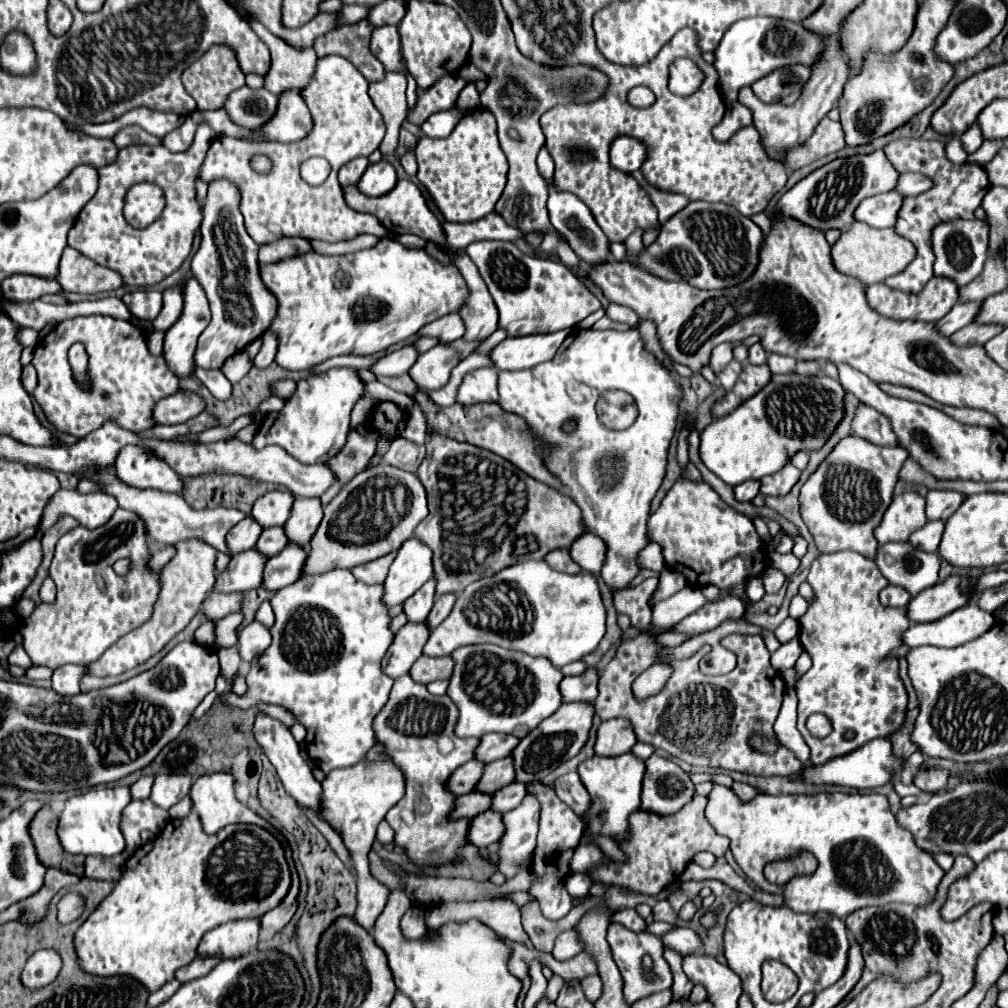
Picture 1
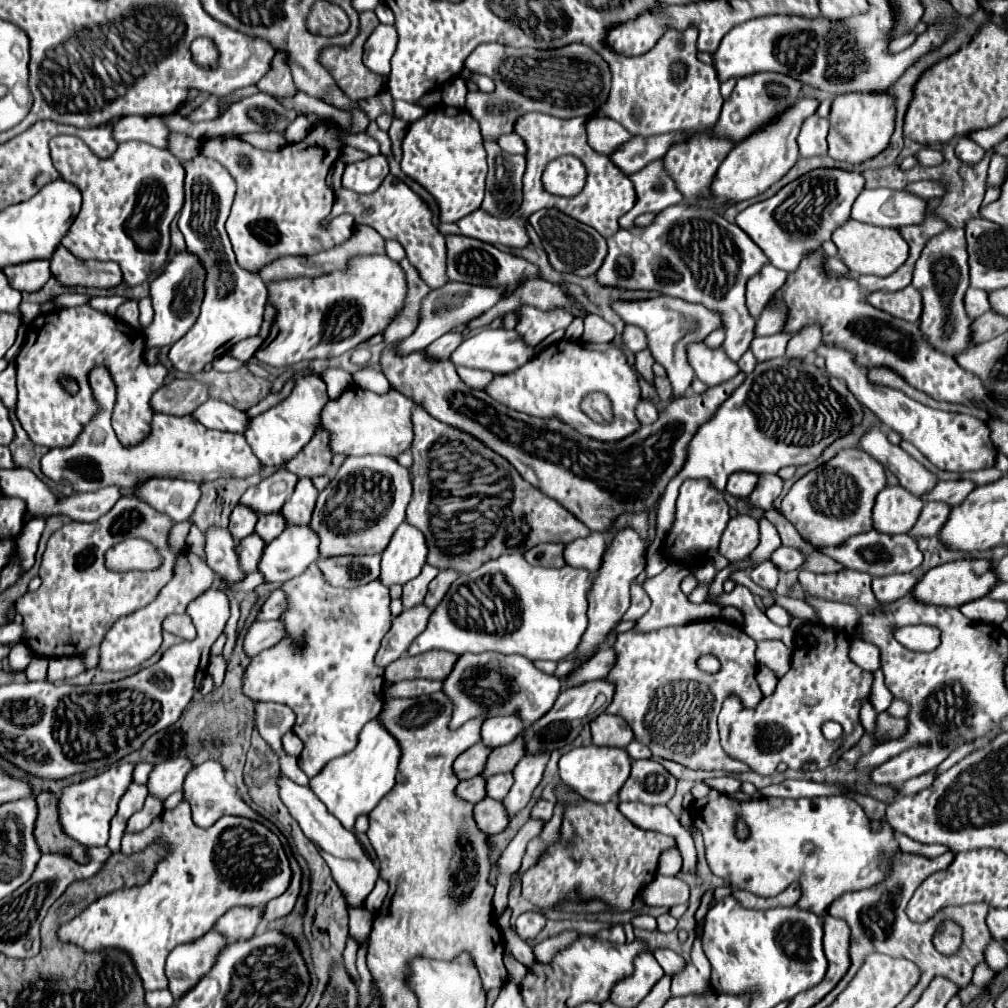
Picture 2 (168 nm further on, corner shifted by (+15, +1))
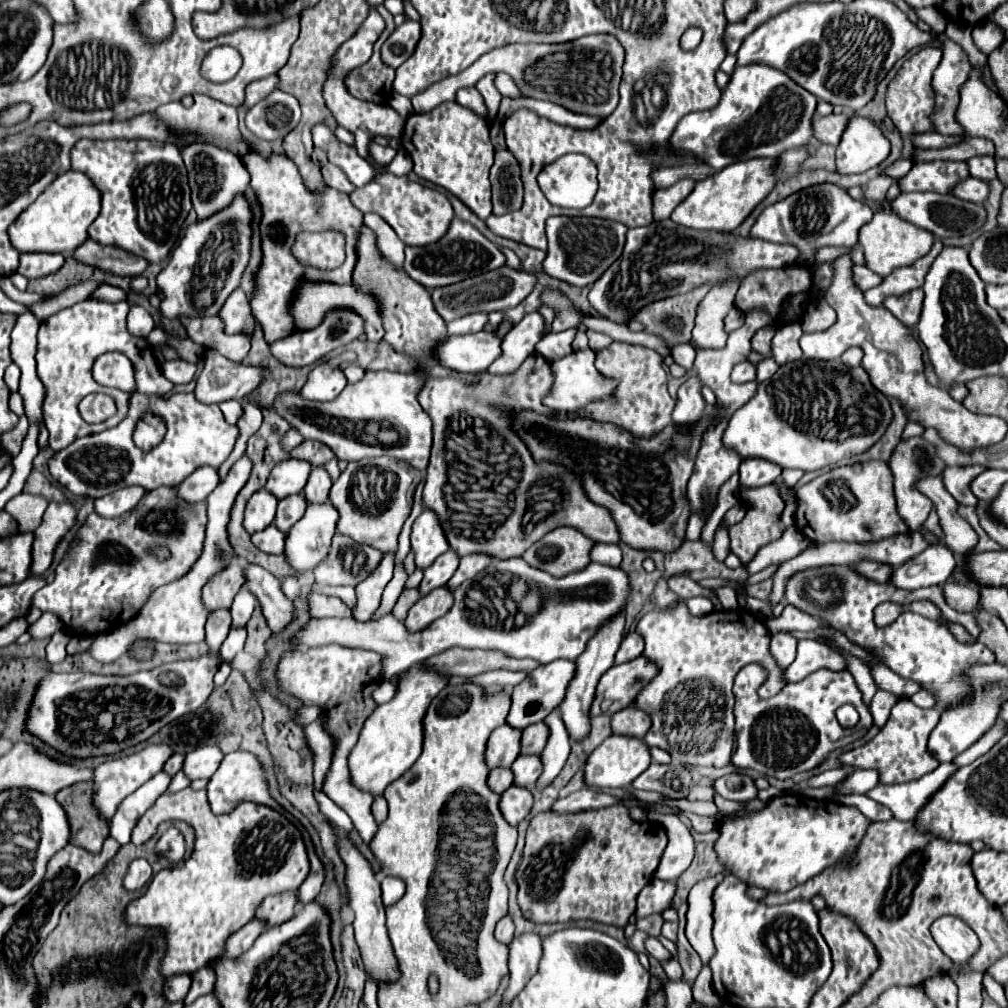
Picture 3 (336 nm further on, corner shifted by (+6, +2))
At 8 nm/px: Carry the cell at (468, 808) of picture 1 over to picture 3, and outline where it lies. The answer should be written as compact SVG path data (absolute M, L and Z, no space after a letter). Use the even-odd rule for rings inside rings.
M492 769L488 775L488 787L494 793L504 793L512 785L512 773L510 769Z

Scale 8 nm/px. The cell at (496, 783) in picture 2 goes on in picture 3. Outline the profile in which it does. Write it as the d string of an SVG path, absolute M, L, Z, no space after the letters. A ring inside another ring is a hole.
M530 755L530 757L518 757L512 765L512 773L514 773L514 785L516 787L526 787L530 789L530 785L534 785L534 781L540 777L542 773L542 763L538 755Z

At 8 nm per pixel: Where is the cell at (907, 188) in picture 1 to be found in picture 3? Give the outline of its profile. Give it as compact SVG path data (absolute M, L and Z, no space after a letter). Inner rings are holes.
M966 177L962 179L958 185L954 185L950 189L950 193L958 199L964 199L964 201L972 201L972 203L982 203L988 195L988 185L986 181L980 181L976 177Z

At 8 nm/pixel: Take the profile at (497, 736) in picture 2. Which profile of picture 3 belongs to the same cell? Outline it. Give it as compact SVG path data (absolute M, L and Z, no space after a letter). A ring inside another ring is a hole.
M560 659L560 661L540 665L538 669L534 669L520 685L514 687L512 707L510 707L510 713L506 717L506 723L514 729L526 729L528 725L540 723L542 717L546 717L546 713L550 713L550 709L554 709L554 705L560 705L570 677L574 677L574 661Z

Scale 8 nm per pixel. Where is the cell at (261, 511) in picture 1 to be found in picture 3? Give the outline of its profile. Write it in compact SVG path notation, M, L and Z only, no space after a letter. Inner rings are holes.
M294 459L282 461L278 467L272 469L264 489L270 491L276 499L302 493L310 471L312 467L306 465L306 461L294 461Z

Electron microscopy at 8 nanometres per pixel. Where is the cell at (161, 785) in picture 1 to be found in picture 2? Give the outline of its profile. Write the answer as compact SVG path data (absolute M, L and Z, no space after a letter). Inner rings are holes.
M171 758L169 762L157 764L147 782L149 792L155 794L157 798L165 800L171 792L183 788L185 774L191 770L191 766L193 764L189 758Z

